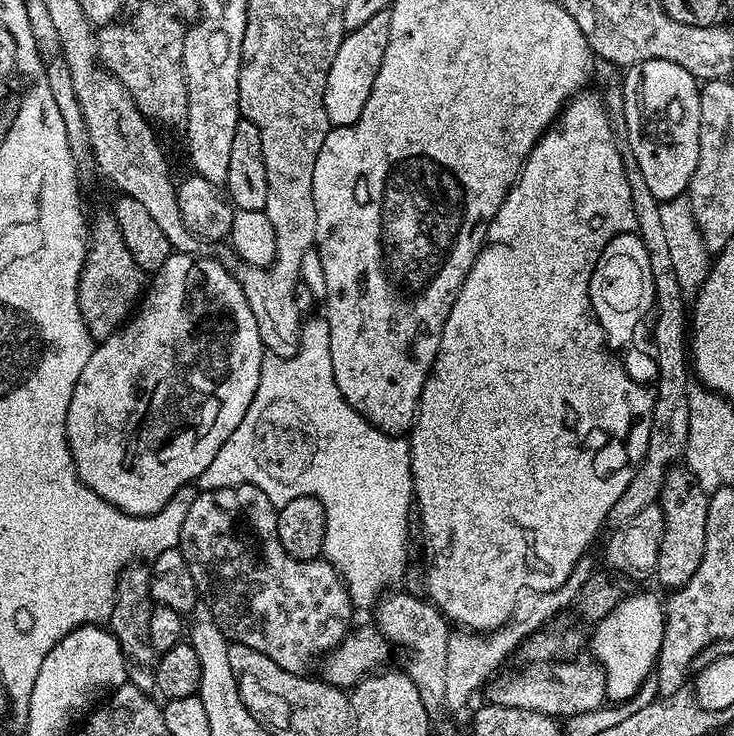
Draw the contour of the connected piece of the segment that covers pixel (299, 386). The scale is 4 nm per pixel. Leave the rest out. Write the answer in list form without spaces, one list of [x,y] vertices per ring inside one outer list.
[[[305,319],[300,325],[299,343],[296,345],[296,353],[293,356],[265,355],[260,366],[260,377],[258,378],[258,390],[254,390],[254,398],[250,402],[250,410],[246,410],[246,418],[238,422],[234,434],[222,442],[222,450],[214,454],[214,462],[202,470],[198,481],[200,492],[209,492],[219,488],[230,488],[233,484],[253,484],[274,506],[294,502],[294,498],[309,496],[314,498],[322,506],[326,528],[324,530],[323,559],[332,565],[332,569],[340,576],[348,596],[357,609],[371,609],[404,576],[408,568],[408,511],[414,508],[414,493],[412,491],[412,453],[407,439],[396,434],[381,432],[375,428],[364,416],[358,414],[342,398],[342,390],[338,390],[338,382],[334,382],[334,362],[330,362],[330,326],[327,319],[320,320]]]

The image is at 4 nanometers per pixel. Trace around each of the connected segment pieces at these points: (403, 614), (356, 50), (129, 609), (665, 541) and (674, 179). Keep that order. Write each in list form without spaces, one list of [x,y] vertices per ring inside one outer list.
[[[388,594],[379,601],[378,607],[375,609],[376,620],[375,625],[383,632],[386,640],[393,645],[402,644],[407,648],[409,658],[412,661],[406,665],[406,671],[410,682],[414,682],[414,687],[418,689],[418,694],[422,698],[422,706],[426,706],[429,717],[436,718],[440,711],[445,711],[446,705],[446,654],[448,653],[448,638],[450,635],[449,621],[445,620],[440,609],[427,599],[419,600],[416,596],[392,596],[396,594]]]
[[[390,11],[374,14],[374,18],[362,22],[358,30],[347,33],[341,39],[338,54],[334,54],[334,62],[330,62],[330,74],[326,78],[324,91],[326,118],[332,128],[358,122],[362,106],[366,106],[366,98],[370,98],[370,90],[374,90],[374,78],[378,78],[378,70],[382,70],[386,42],[390,42]]]
[[[129,566],[120,574],[120,580],[116,584],[114,610],[110,610],[107,627],[124,655],[128,671],[127,683],[138,686],[140,692],[152,694],[156,692],[158,654],[154,646],[150,646],[150,614],[154,607],[150,594],[150,571],[147,567],[136,567]]]
[[[673,466],[664,475],[658,501],[664,519],[664,533],[658,546],[654,580],[655,583],[658,582],[662,587],[668,588],[667,590],[681,588],[694,576],[694,570],[698,570],[698,562],[702,562],[706,546],[708,497],[709,493],[702,490],[702,486],[687,467]]]
[[[661,60],[635,65],[625,76],[622,91],[627,111],[622,123],[628,131],[627,151],[636,160],[642,178],[646,178],[646,190],[656,200],[683,196],[698,166],[701,85],[682,66]]]

